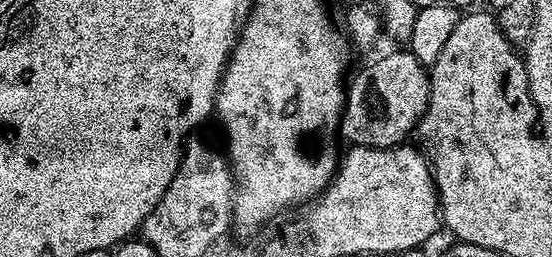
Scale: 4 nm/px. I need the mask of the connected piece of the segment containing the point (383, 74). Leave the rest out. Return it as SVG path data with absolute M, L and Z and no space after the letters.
M403 51L403 53L387 53L384 57L379 57L376 59L372 65L367 65L355 78L350 78L349 84L345 89L345 104L343 106L343 111L341 114L341 120L337 126L338 132L343 132L343 137L347 140L347 143L351 145L368 145L370 149L384 149L390 145L397 145L408 140L407 137L416 132L419 120L423 118L423 112L427 109L427 104L429 103L429 95L431 94L431 79L429 76L428 66L422 65L413 54L409 51Z

